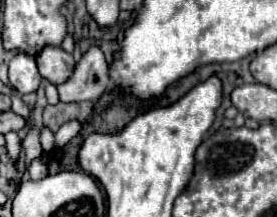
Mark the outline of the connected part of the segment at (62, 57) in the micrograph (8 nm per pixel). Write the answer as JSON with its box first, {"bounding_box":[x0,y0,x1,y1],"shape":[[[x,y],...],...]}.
{"bounding_box":[35,46,75,84],"shape":[[[45,46],[41,54],[35,56],[35,60],[37,60],[41,76],[53,84],[65,82],[75,66],[73,56],[65,52],[61,46]]]}

